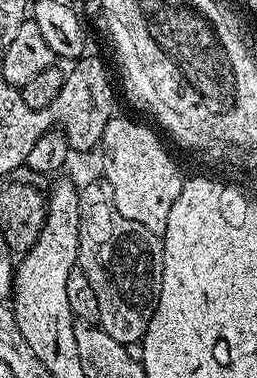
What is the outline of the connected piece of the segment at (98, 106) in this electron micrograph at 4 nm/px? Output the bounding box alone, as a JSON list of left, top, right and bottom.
[55,53,114,151]

